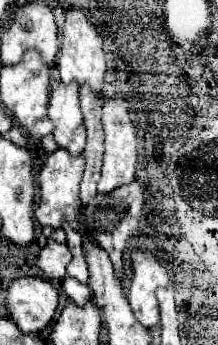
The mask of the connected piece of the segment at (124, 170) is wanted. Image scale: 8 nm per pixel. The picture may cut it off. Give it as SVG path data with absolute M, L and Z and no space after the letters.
M121 93L113 95L111 99L105 101L103 107L103 129L105 129L105 159L103 159L103 169L101 169L101 181L99 181L99 193L109 193L121 185L129 185L135 177L135 167L137 167L137 141L135 141L135 127L133 121L129 119L129 109L127 101L123 99Z

